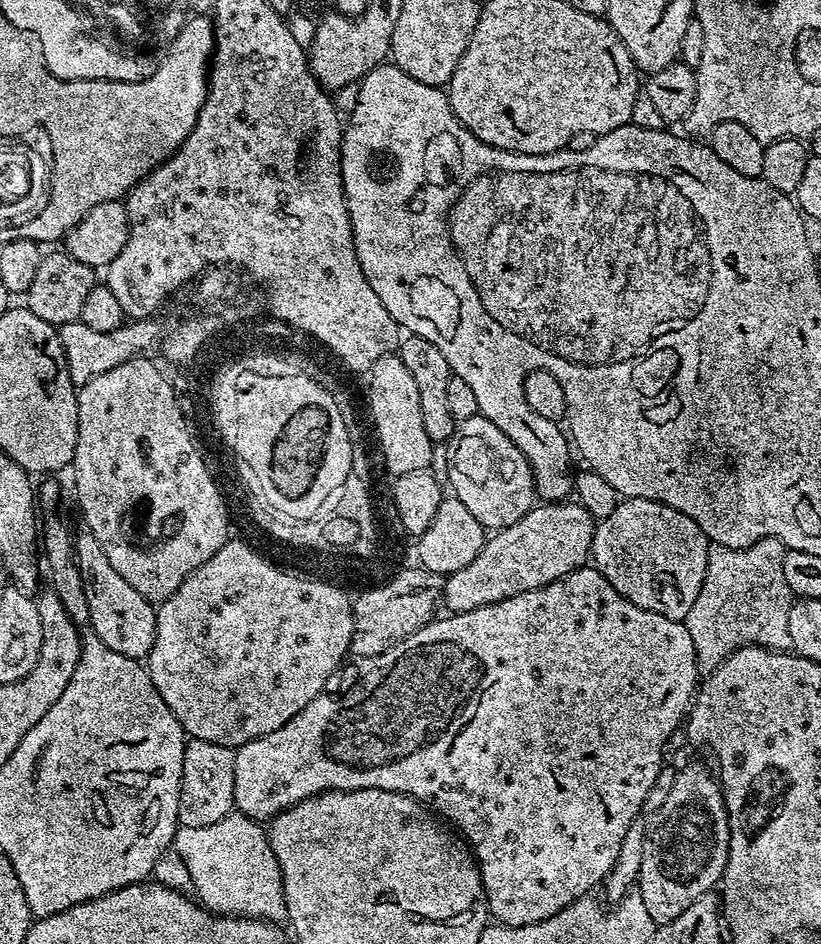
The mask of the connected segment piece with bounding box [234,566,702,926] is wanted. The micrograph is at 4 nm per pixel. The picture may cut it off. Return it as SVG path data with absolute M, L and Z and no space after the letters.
M595 566L582 567L577 572L572 572L569 576L562 578L558 582L547 584L547 586L538 590L523 592L514 598L503 600L500 604L484 606L479 608L477 612L459 612L457 614L445 615L445 617L445 620L440 620L441 618L433 619L431 624L426 625L421 632L417 632L414 637L415 643L408 646L413 646L413 648L405 647L403 650L397 651L395 655L378 656L371 663L361 663L359 665L360 669L353 676L348 676L341 682L340 689L336 693L332 693L332 690L319 692L295 718L290 722L286 722L286 726L274 730L274 734L263 736L262 738L254 738L250 742L243 744L241 748L235 749L234 808L235 811L240 812L243 816L249 816L251 820L263 822L272 820L279 812L284 812L290 806L294 806L306 798L317 796L323 792L354 792L356 790L366 790L367 788L377 788L378 790L397 792L403 796L412 796L415 800L420 801L421 804L431 809L433 813L443 817L449 825L455 826L461 833L464 831L472 839L473 845L471 844L471 847L474 849L476 859L480 861L481 870L484 871L484 881L488 887L491 911L495 915L497 912L505 920L503 923L508 926L539 924L542 920L550 920L559 916L579 896L586 894L598 882L602 882L608 875L615 873L620 868L618 867L620 859L626 854L629 855L632 839L634 838L634 830L638 830L638 825L634 823L634 818L639 814L645 802L647 802L648 795L650 795L652 787L655 785L655 780L658 778L661 768L666 764L664 747L667 746L668 739L675 734L676 727L679 724L681 727L685 723L686 717L689 715L695 701L698 685L702 680L702 669L698 662L698 654L694 648L694 638L690 638L690 630L685 621L671 620L662 614L654 614L654 610L642 610L642 606L634 606L634 602L622 598L622 594L618 594L618 590L614 590L614 586L610 586L610 582L606 582L606 578L602 578L602 574Z

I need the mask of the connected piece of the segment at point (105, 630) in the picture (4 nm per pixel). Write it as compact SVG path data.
M87 526L77 527L74 532L76 565L82 574L82 590L86 590L86 606L90 610L88 623L90 631L98 634L110 650L117 654L126 654L126 658L143 661L150 654L156 637L156 608L153 601L147 600L114 566L110 566L110 558L106 558L106 550L98 546L98 538L94 538Z

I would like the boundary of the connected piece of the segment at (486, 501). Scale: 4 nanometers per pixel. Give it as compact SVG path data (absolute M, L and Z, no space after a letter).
M482 415L463 421L455 444L452 469L448 472L448 480L456 491L453 492L455 499L460 500L486 530L514 526L538 500L536 477L522 450L514 446L505 429L494 426L494 422Z

